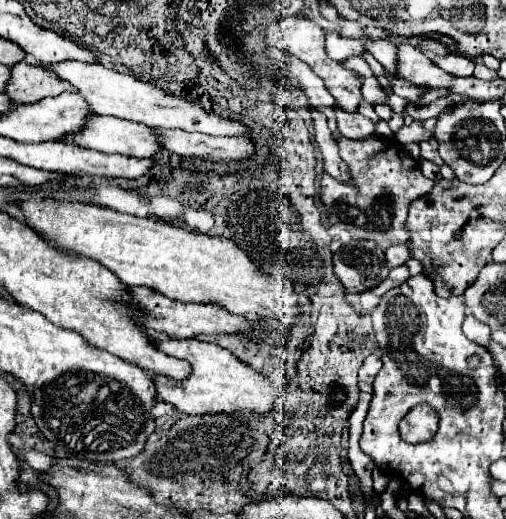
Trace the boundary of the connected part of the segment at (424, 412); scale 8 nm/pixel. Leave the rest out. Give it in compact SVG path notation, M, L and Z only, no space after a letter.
M415 407L411 413L403 419L403 425L399 427L401 437L405 441L427 441L433 437L437 429L437 417L431 407Z

